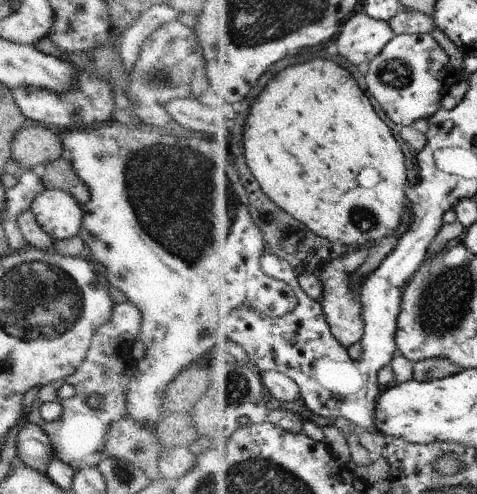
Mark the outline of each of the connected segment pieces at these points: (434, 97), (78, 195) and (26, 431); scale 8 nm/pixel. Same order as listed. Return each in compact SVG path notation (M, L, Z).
M431 33L397 35L370 65L370 92L394 123L410 127L416 122L429 120L443 108L448 82L442 74L444 70L452 70L452 60Z
M57 159L46 164L42 178L45 189L59 189L70 194L80 206L90 201L90 192L86 184L76 175L72 162Z
M27 421L18 432L16 444L16 461L46 472L48 464L54 456L52 444L44 430L36 424Z

